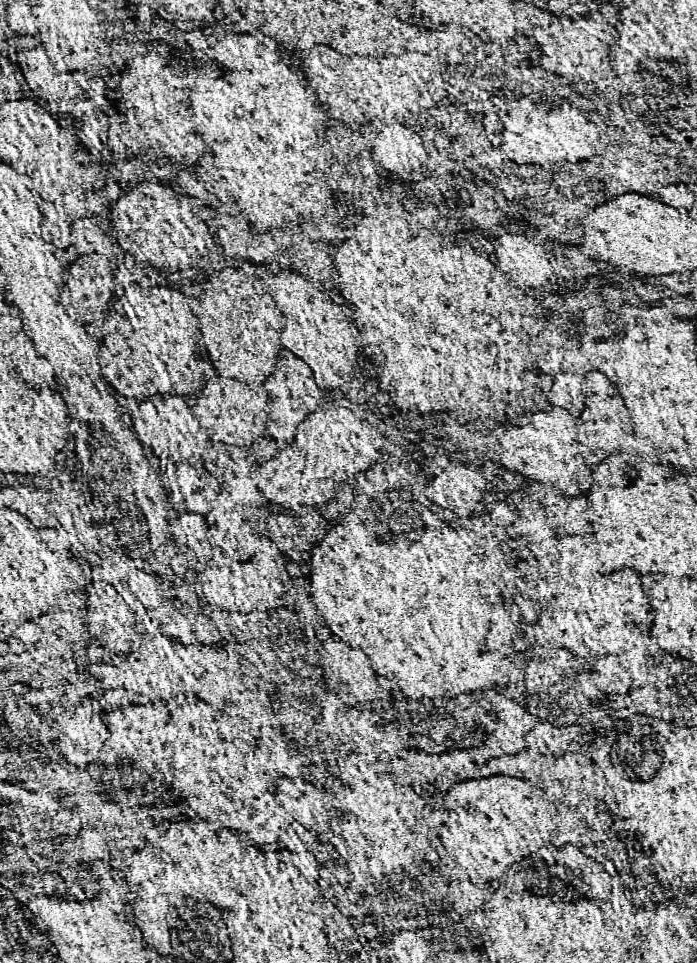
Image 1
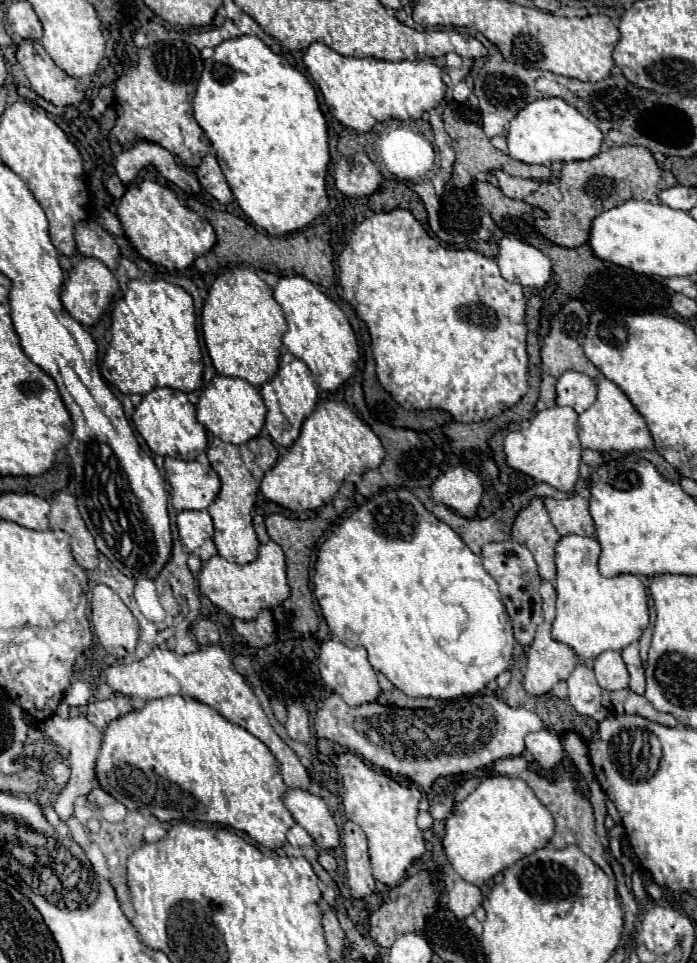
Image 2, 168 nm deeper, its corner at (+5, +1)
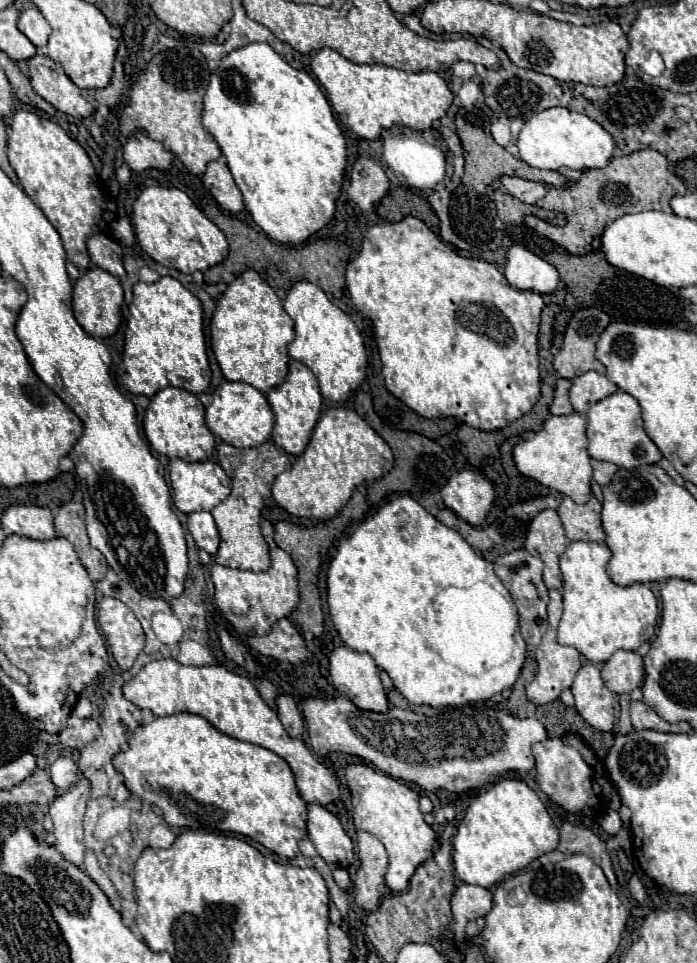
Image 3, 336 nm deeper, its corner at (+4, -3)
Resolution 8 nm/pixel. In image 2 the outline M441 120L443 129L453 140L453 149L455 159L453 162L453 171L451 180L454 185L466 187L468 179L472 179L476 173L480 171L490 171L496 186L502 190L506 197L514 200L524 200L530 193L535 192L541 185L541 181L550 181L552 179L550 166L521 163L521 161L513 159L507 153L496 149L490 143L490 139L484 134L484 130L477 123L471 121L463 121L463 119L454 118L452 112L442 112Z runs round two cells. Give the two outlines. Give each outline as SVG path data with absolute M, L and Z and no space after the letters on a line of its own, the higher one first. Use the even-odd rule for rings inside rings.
M442 112L441 120L443 122L443 129L448 133L451 140L453 140L455 159L453 162L451 180L454 185L466 187L466 185L468 185L468 179L472 179L476 173L480 173L480 171L490 171L490 173L493 174L496 170L502 170L504 173L508 173L508 175L513 175L514 177L523 177L539 181L550 181L550 179L552 179L550 166L521 163L521 161L513 159L513 157L510 157L507 153L496 149L496 147L490 143L490 139L484 134L482 127L477 123L456 119L452 112Z
M496 170L493 173L493 177L498 179L498 181L494 181L496 186L502 190L502 193L514 200L524 200L530 193L538 190L541 185L541 181L539 180L514 177L513 175L508 175L508 173L504 173L502 170Z

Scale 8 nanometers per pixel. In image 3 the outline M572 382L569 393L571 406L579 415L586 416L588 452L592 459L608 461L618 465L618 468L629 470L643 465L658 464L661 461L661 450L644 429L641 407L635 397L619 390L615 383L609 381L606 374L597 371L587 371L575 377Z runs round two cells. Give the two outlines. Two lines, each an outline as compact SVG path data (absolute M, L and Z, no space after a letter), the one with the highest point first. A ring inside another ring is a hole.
M587 371L575 377L572 380L569 396L571 406L579 415L586 416L590 406L601 401L608 395L613 395L619 391L619 387L612 381L609 381L606 374L597 373L597 371Z
M623 390L608 395L601 401L597 401L588 409L586 419L588 427L586 435L589 440L588 452L592 459L608 461L618 465L618 468L635 469L643 465L658 464L663 455L661 450L647 435L641 407L635 397Z

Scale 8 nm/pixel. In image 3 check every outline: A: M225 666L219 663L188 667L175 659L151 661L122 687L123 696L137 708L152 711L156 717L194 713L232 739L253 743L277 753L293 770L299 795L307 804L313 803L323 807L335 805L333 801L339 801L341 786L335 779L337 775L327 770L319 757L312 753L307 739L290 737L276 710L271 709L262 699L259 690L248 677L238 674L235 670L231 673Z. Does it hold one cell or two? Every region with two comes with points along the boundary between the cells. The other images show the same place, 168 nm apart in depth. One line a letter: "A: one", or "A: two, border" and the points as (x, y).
A: one

